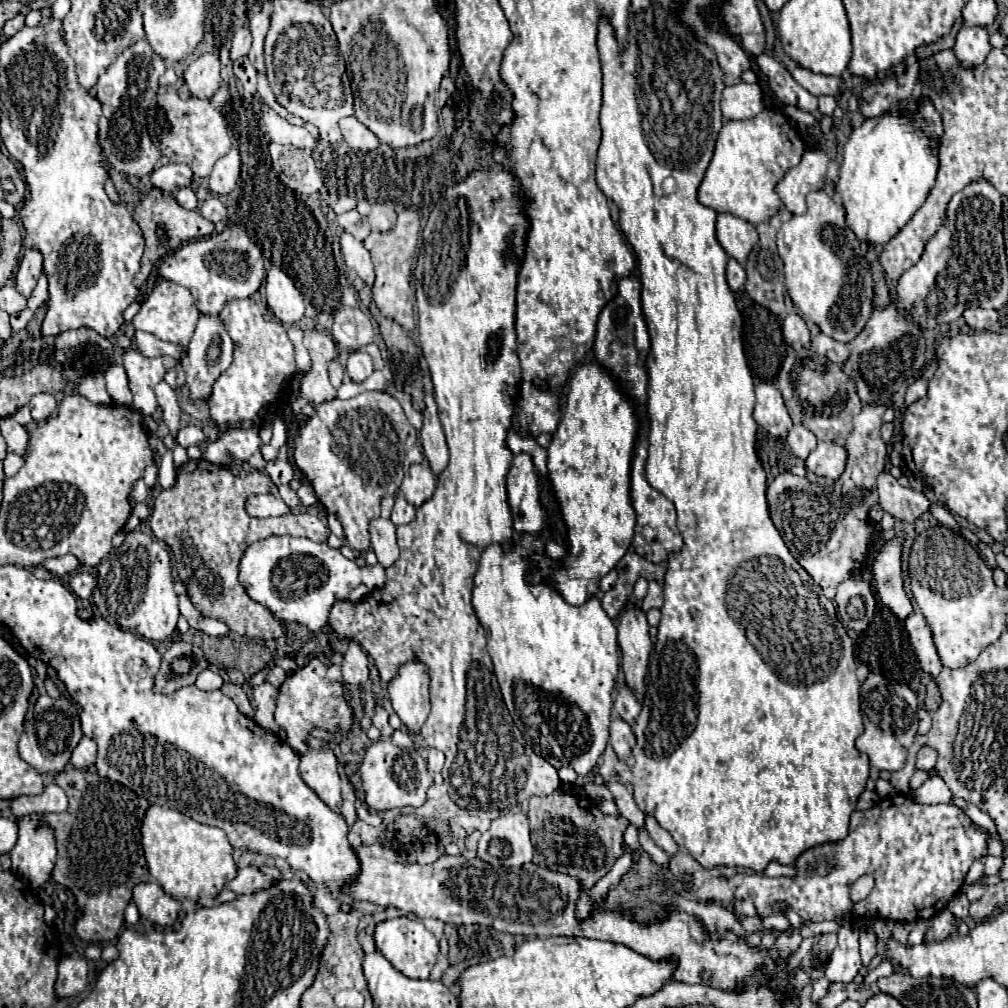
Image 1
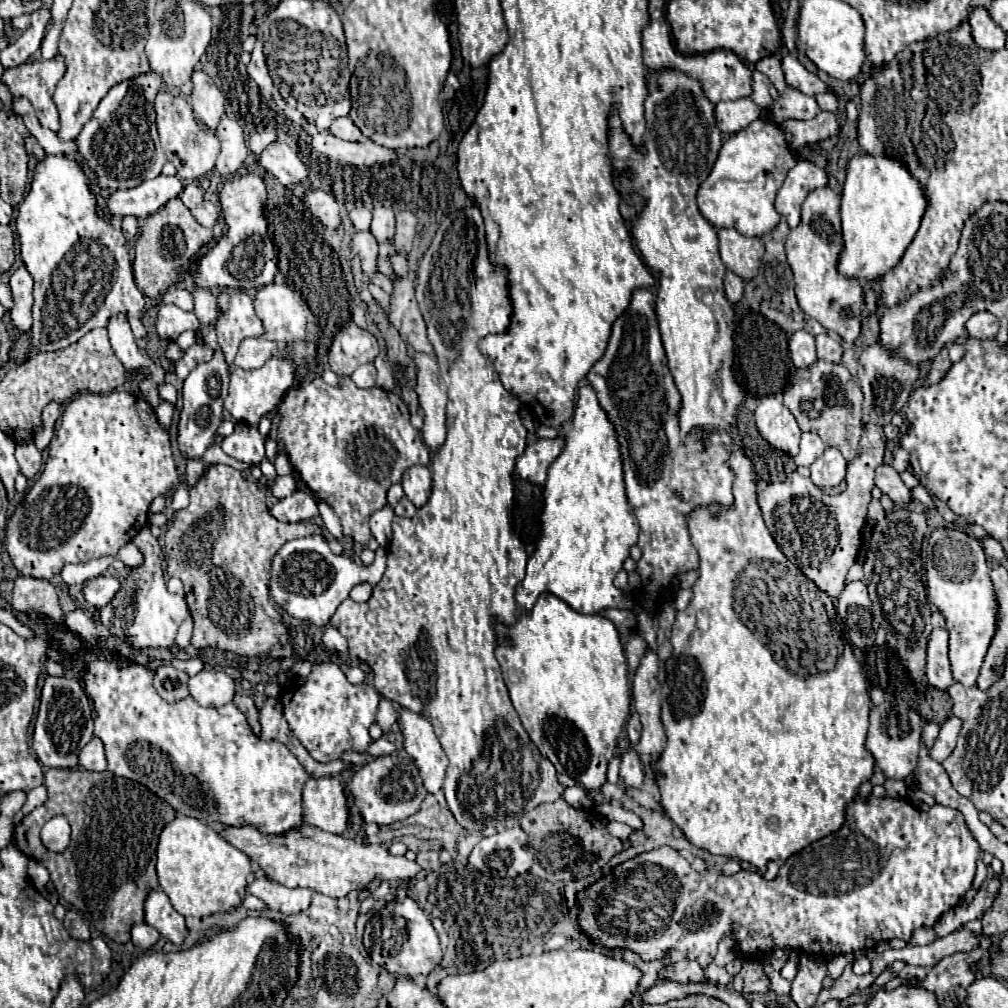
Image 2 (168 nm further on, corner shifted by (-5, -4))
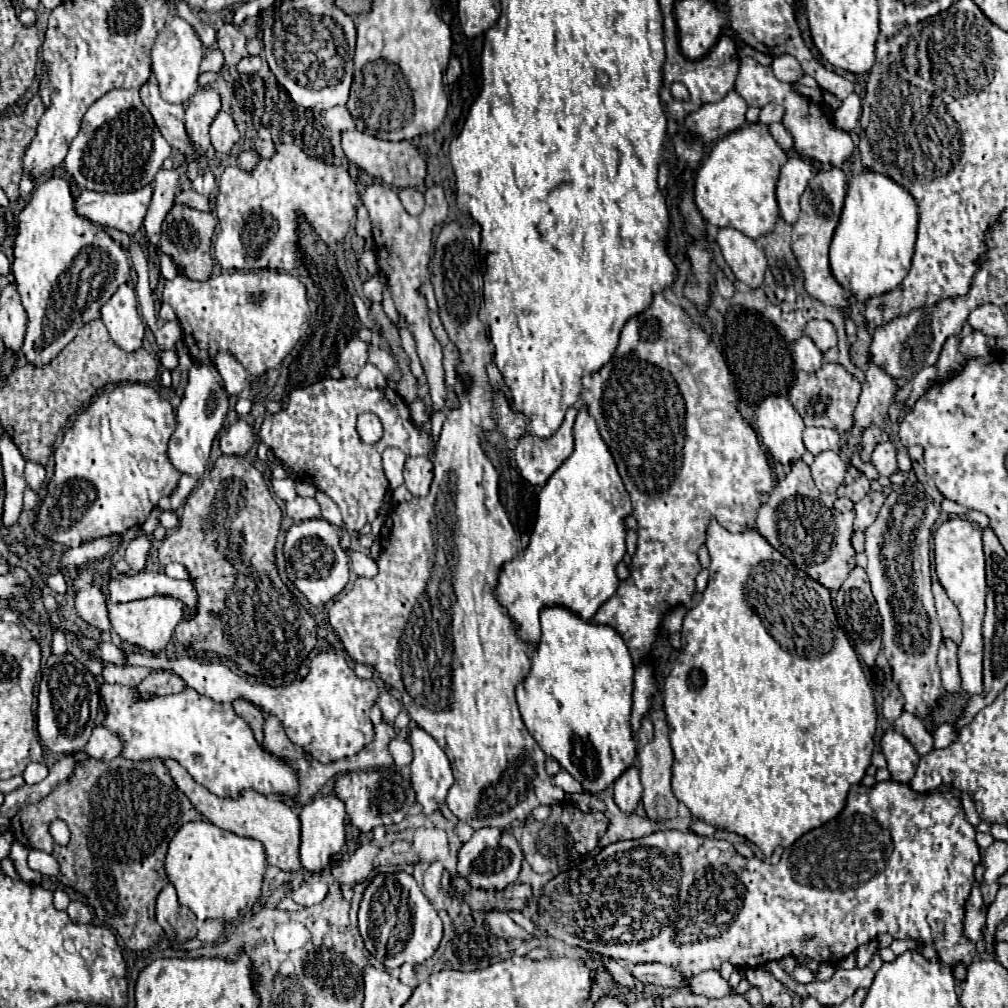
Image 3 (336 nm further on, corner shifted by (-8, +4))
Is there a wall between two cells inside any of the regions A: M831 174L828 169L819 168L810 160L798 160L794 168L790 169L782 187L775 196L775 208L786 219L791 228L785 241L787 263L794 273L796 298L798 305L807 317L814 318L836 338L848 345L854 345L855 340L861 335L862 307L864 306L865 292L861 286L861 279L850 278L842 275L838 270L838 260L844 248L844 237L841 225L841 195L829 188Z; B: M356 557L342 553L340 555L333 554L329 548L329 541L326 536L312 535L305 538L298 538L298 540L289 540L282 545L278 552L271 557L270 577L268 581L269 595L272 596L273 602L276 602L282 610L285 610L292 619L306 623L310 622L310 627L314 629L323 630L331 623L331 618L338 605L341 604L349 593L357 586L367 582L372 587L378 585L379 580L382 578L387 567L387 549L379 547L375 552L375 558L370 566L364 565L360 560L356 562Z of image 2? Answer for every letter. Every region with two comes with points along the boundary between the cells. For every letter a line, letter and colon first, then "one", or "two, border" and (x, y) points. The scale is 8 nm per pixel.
A: two, border (827, 186), (814, 189), (803, 200), (800, 208), (800, 221), (791, 228)
B: one

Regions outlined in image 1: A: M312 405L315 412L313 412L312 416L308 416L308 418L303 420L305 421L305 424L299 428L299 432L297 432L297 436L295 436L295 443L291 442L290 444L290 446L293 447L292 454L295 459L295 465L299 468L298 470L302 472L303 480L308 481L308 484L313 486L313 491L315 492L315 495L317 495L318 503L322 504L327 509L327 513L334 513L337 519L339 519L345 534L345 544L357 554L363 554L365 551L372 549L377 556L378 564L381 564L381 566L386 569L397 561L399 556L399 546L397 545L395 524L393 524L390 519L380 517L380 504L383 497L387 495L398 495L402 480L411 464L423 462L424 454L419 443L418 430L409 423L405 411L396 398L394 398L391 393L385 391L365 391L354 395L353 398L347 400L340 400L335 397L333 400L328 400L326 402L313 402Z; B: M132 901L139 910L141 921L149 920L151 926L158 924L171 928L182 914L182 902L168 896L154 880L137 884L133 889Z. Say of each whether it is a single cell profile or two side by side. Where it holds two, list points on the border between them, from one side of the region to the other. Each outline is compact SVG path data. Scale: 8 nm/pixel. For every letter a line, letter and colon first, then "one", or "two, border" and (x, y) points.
A: two, border (379, 517), (374, 517), (368, 523), (371, 548)
B: one

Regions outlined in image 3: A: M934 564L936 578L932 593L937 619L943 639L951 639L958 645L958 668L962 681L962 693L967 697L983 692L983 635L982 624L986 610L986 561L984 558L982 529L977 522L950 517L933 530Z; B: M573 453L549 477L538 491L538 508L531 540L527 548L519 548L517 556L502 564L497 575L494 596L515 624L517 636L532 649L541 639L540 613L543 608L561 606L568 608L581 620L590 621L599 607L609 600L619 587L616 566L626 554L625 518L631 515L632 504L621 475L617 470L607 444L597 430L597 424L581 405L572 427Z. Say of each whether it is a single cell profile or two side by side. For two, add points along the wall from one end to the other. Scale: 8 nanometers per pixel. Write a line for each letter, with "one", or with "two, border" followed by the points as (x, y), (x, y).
A: two, border (939, 581), (946, 595), (959, 612), (961, 640), (957, 644)
B: one

